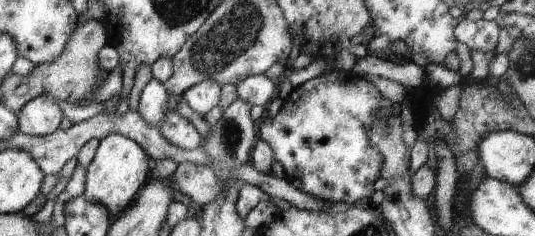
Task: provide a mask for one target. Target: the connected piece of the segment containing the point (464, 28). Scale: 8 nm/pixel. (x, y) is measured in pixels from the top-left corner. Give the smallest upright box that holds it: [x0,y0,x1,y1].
[455,16,499,52]

